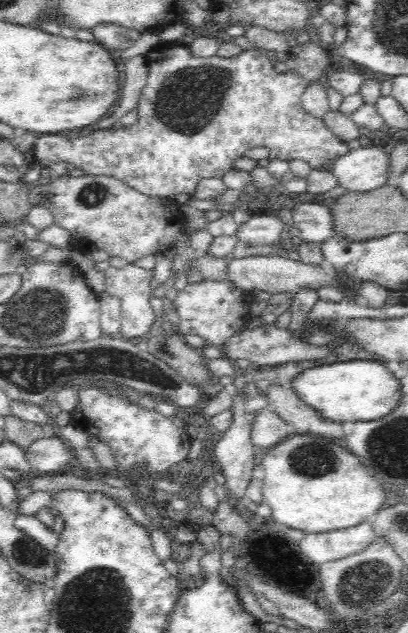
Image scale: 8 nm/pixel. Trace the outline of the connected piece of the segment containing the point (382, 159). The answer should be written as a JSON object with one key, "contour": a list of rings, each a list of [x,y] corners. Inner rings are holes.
{"contour":[[[365,144],[338,157],[331,165],[338,185],[350,193],[368,193],[384,186],[388,177],[390,148]]]}

